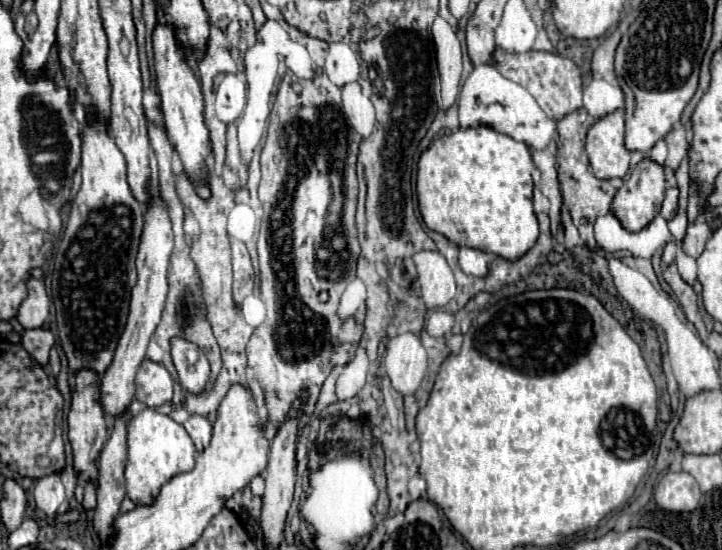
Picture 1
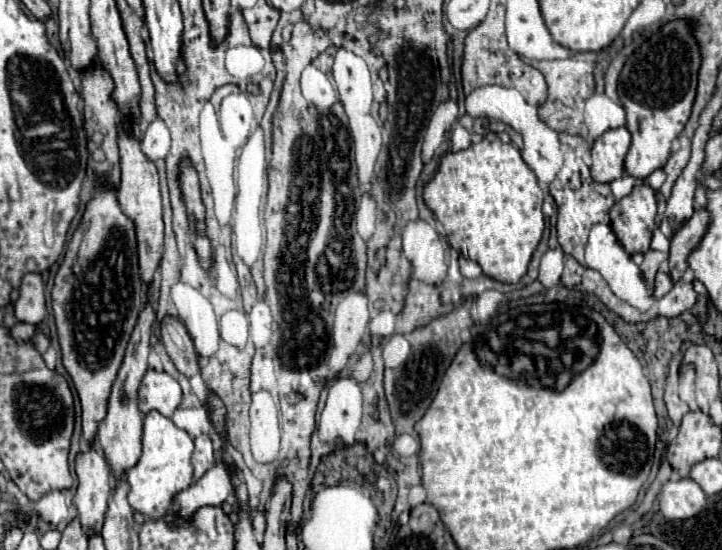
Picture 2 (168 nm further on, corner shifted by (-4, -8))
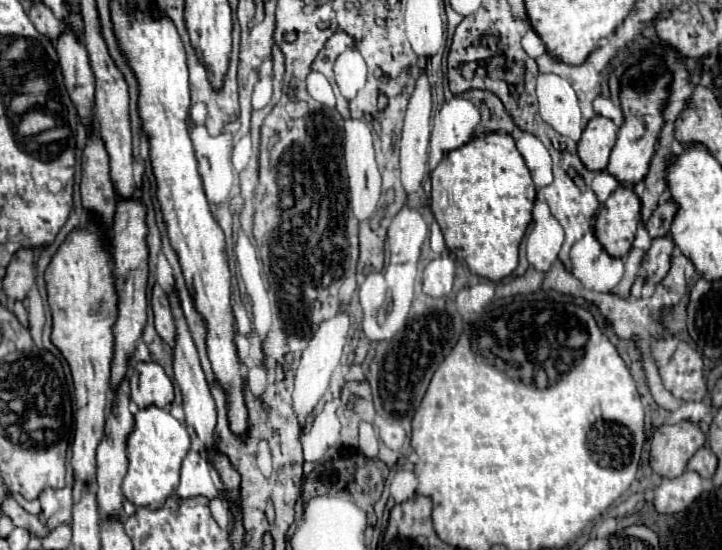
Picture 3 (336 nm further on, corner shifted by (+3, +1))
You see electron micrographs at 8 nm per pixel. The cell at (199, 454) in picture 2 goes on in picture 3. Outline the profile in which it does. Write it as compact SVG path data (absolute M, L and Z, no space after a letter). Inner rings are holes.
M190 451L186 455L186 459L182 461L180 485L176 489L176 495L182 499L196 497L196 495L212 499L218 495L218 489L210 477L208 463L196 451Z

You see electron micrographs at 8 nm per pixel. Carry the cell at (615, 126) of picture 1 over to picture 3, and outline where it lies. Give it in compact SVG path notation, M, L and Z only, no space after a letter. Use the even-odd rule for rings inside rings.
M594 115L588 121L578 141L578 155L590 171L606 169L610 151L616 143L616 135L618 135L618 127L610 119L602 115Z

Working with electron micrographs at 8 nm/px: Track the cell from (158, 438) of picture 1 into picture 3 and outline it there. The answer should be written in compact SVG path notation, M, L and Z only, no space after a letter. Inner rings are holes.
M148 407L134 415L134 429L126 439L128 473L122 481L124 497L136 507L158 509L176 491L180 483L180 465L190 449L190 437L186 427L174 419L166 409Z

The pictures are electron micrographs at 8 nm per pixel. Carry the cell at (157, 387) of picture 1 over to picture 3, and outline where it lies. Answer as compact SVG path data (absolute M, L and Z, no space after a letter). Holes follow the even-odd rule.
M138 361L130 373L130 397L140 407L168 407L174 399L174 387L158 363Z

